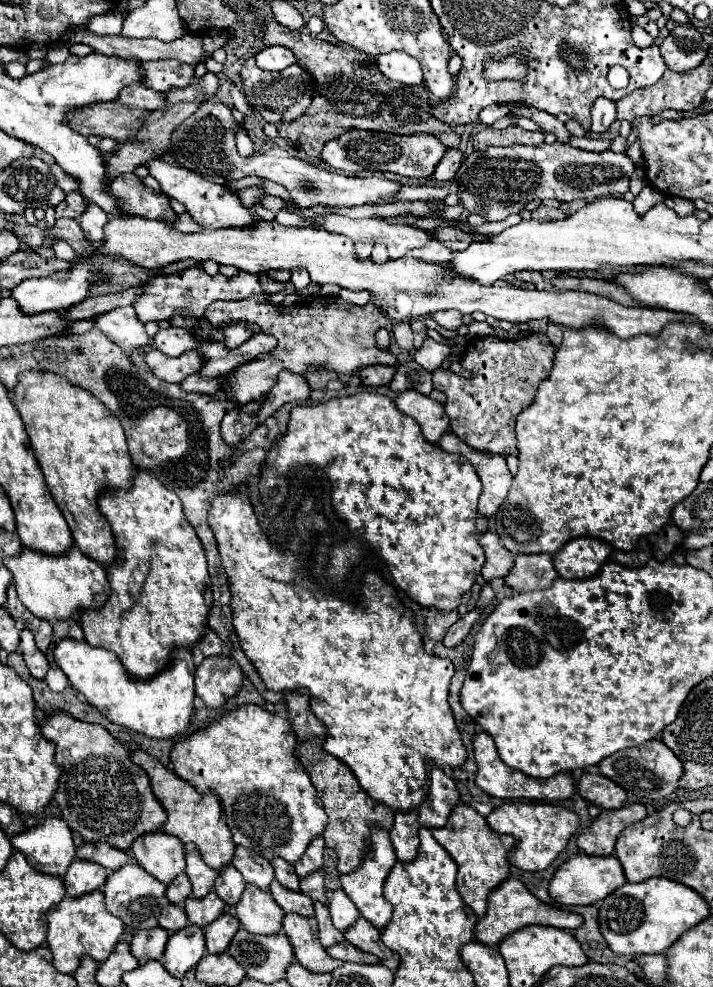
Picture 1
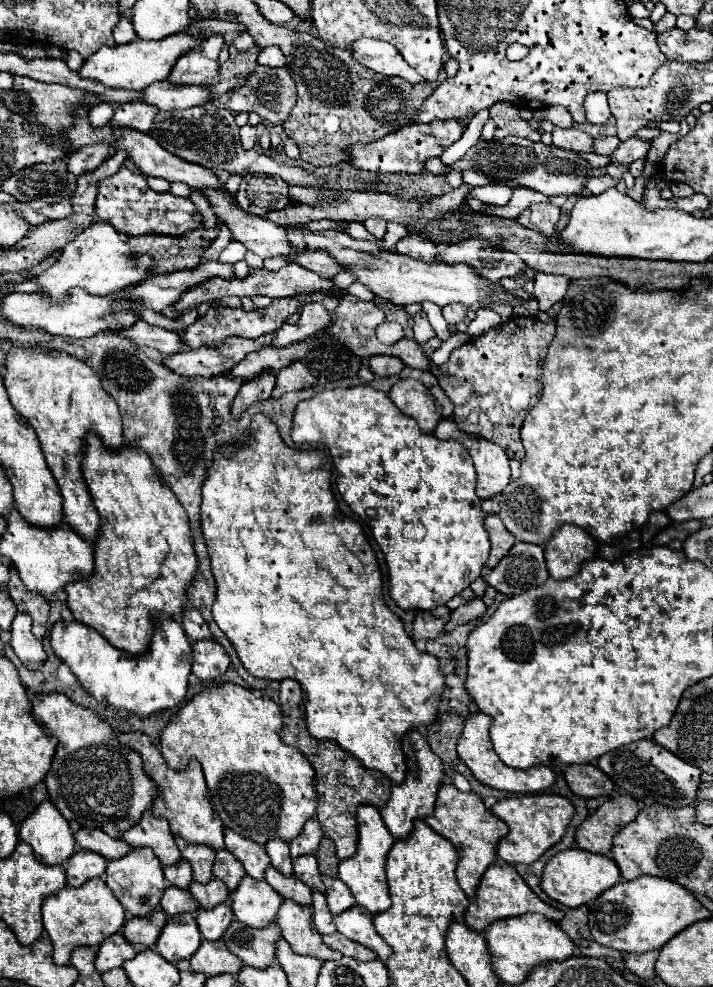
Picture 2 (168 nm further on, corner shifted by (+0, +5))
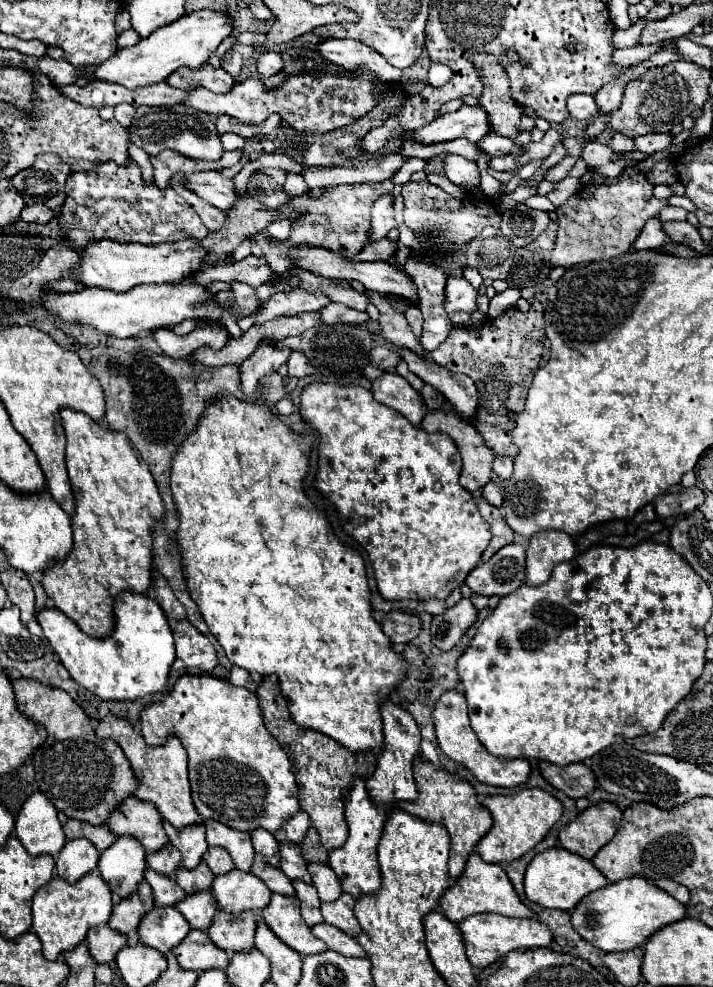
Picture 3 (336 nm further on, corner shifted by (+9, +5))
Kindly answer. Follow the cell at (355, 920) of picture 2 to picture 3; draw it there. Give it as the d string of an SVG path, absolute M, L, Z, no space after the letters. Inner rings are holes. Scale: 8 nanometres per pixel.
M342 892L342 896L334 902L324 902L322 904L322 916L326 922L330 922L332 926L356 936L360 932L360 924L354 916L354 898L346 892Z

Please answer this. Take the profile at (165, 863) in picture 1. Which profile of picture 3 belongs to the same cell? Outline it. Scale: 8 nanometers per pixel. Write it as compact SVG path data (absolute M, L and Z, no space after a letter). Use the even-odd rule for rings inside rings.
M136 796L124 798L120 806L108 816L106 824L116 836L132 834L148 854L168 844L168 836L162 828L162 818L156 806L152 802L138 800Z

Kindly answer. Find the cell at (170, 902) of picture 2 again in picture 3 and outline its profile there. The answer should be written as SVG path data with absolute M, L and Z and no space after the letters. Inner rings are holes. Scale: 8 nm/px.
M146 868L144 878L152 886L156 906L174 906L178 900L182 900L186 896L186 892L170 876L164 876L160 872L154 872L154 870Z

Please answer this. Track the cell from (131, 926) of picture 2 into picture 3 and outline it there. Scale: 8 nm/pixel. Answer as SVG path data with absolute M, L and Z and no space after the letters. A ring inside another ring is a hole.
M142 880L134 894L130 894L128 898L118 900L118 904L112 908L112 916L108 920L108 926L116 932L128 934L130 930L138 928L142 916L152 906L154 906L152 888L150 888L150 884L146 884L146 880Z

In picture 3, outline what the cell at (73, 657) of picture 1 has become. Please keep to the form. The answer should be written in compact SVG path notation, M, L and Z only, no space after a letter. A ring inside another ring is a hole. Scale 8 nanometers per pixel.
M136 592L118 594L113 608L114 630L104 638L84 634L76 622L58 608L44 608L36 618L70 676L96 696L102 696L104 700L134 700L164 690L170 666L176 658L174 636L164 610L154 598Z

